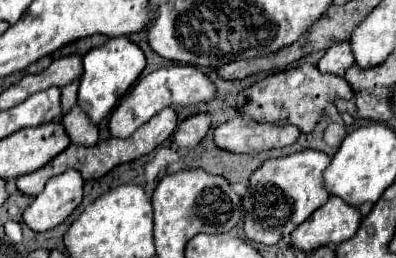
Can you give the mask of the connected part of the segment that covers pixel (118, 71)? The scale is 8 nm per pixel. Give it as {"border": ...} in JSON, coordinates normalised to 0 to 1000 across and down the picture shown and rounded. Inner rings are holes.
{"border":[[[290,143],[290,151],[270,151],[270,167],[260,167],[255,182],[230,190],[215,221],[220,221],[220,252],[205,298],[194,407],[220,438],[220,453],[235,477],[255,477],[265,446],[280,438],[295,391],[326,353],[326,337],[346,314],[346,298],[366,267],[366,213],[321,143]]]}

